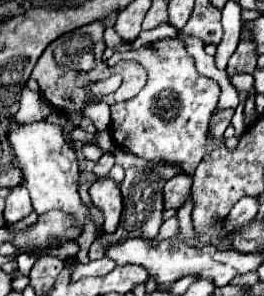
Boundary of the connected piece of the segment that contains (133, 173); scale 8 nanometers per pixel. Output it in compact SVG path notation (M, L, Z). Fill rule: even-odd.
M114 149L112 151L114 159L118 165L124 167L126 171L126 177L120 185L122 189L122 197L124 197L124 211L122 211L122 217L120 217L120 223L118 223L118 229L112 233L112 235L104 235L102 239L96 239L88 251L88 257L90 261L94 259L102 259L104 257L104 251L106 251L106 243L120 243L122 239L128 239L128 237L144 237L144 239L154 239L160 231L160 225L162 225L162 213L164 213L164 195L162 195L162 187L164 183L160 181L168 181L176 175L180 175L180 167L178 163L166 163L166 161L146 161L146 159L140 159L136 155L132 155L130 151L124 151L124 149Z

